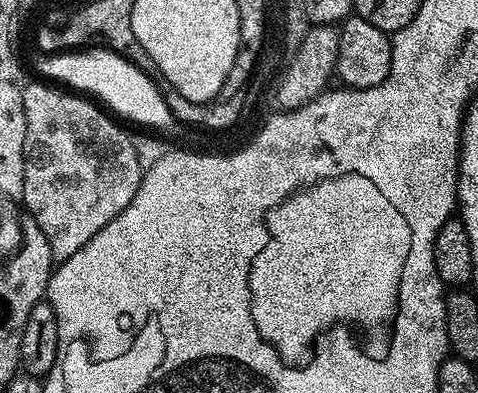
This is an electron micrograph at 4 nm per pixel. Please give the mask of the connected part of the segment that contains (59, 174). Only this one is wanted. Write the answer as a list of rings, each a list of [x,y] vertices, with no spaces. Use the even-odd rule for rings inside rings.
[[[45,80],[26,81],[23,92],[23,112],[27,132],[25,133],[25,171],[23,172],[23,192],[20,201],[25,202],[28,217],[33,218],[47,236],[54,259],[73,258],[91,236],[95,236],[104,226],[120,218],[129,209],[135,192],[139,192],[143,165],[137,155],[133,138],[120,126],[120,121],[112,122],[110,115],[96,101],[58,88]]]

